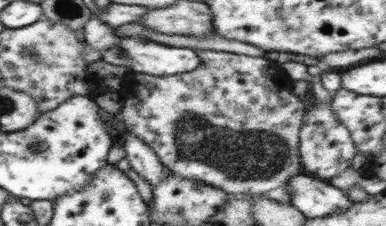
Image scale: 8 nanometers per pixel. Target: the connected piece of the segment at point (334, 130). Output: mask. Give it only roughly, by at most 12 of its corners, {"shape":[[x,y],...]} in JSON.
{"shape":[[332,100],[306,104],[304,173],[328,181],[358,153]]}

